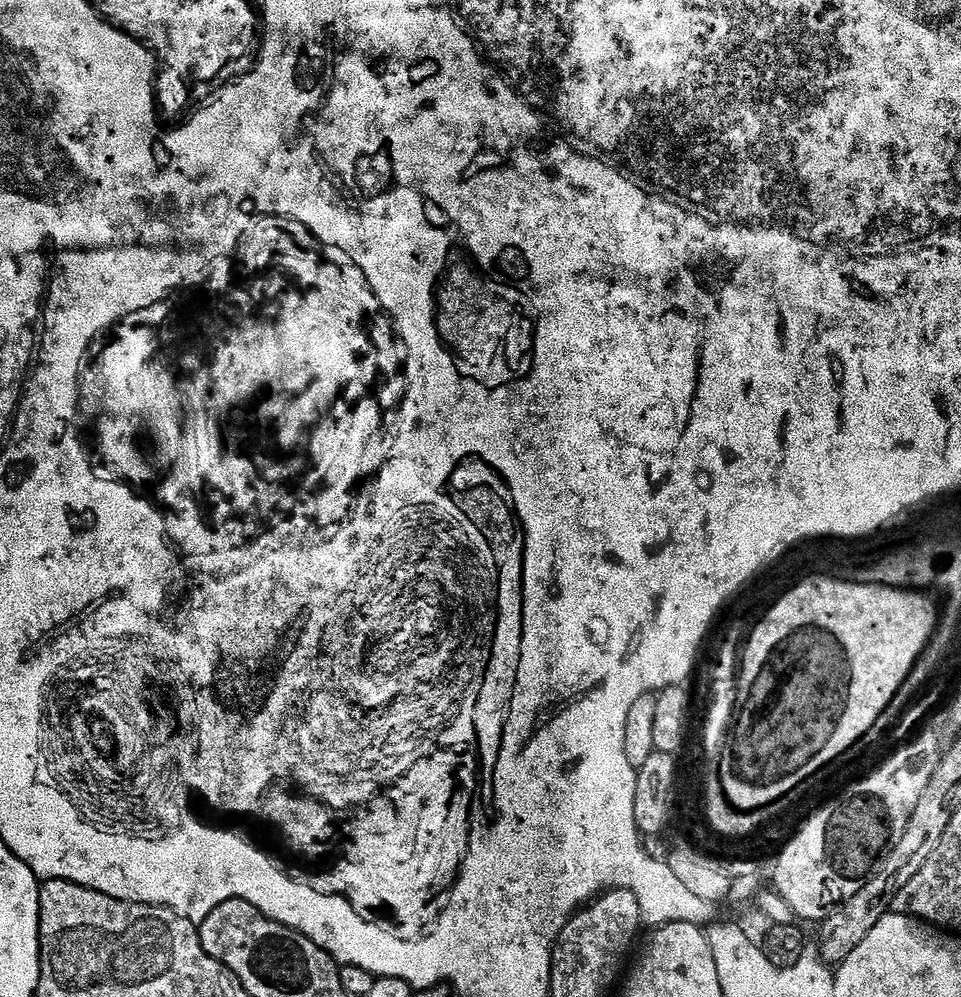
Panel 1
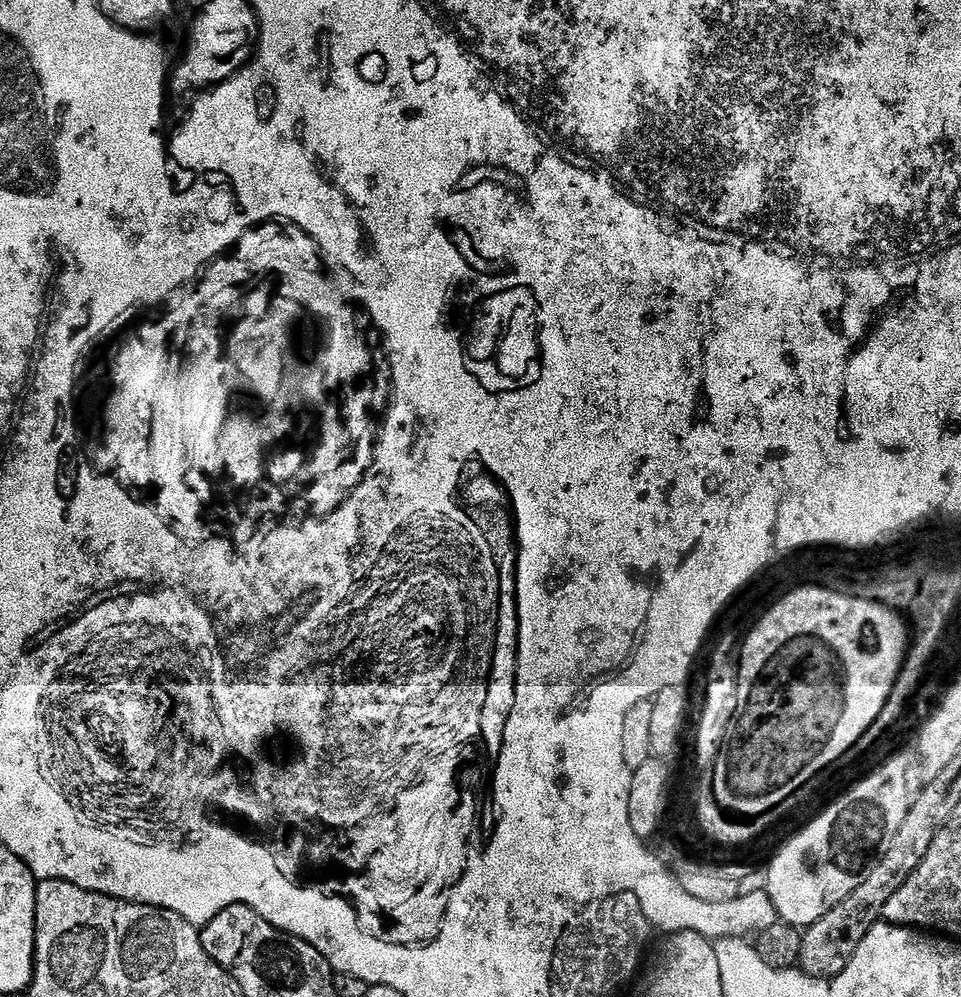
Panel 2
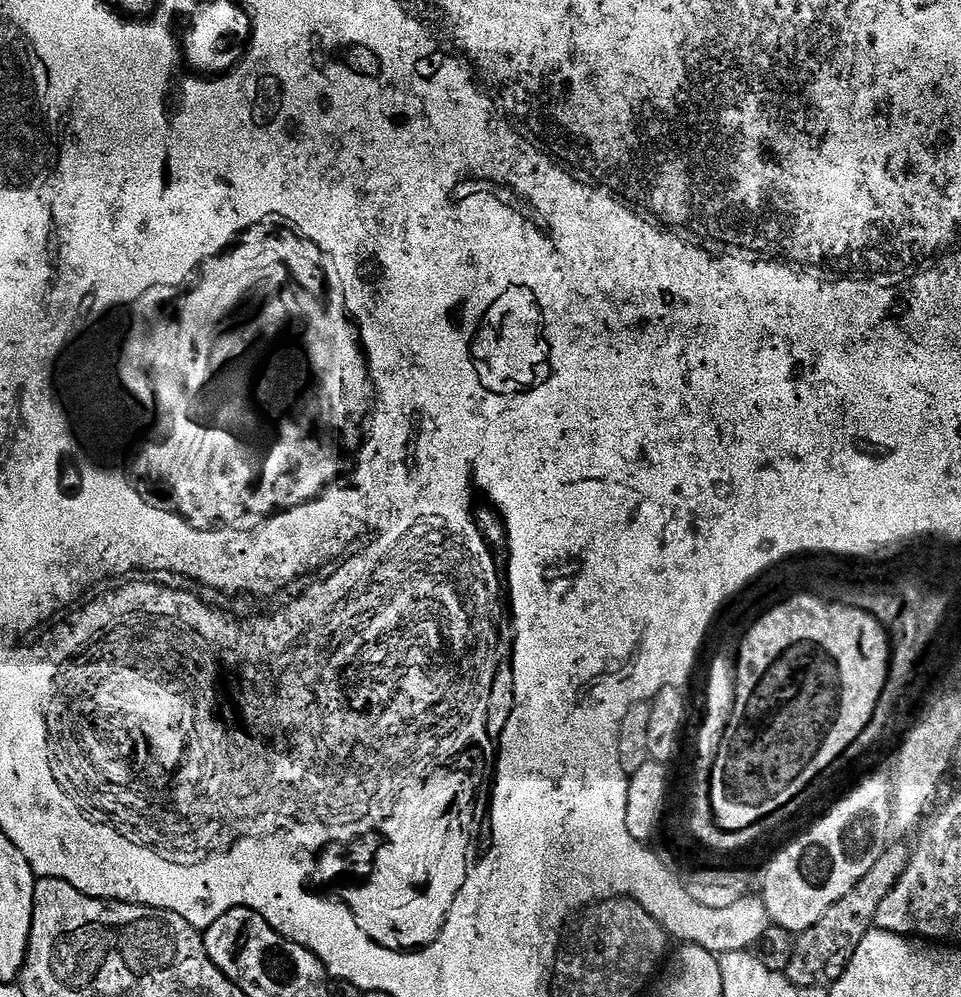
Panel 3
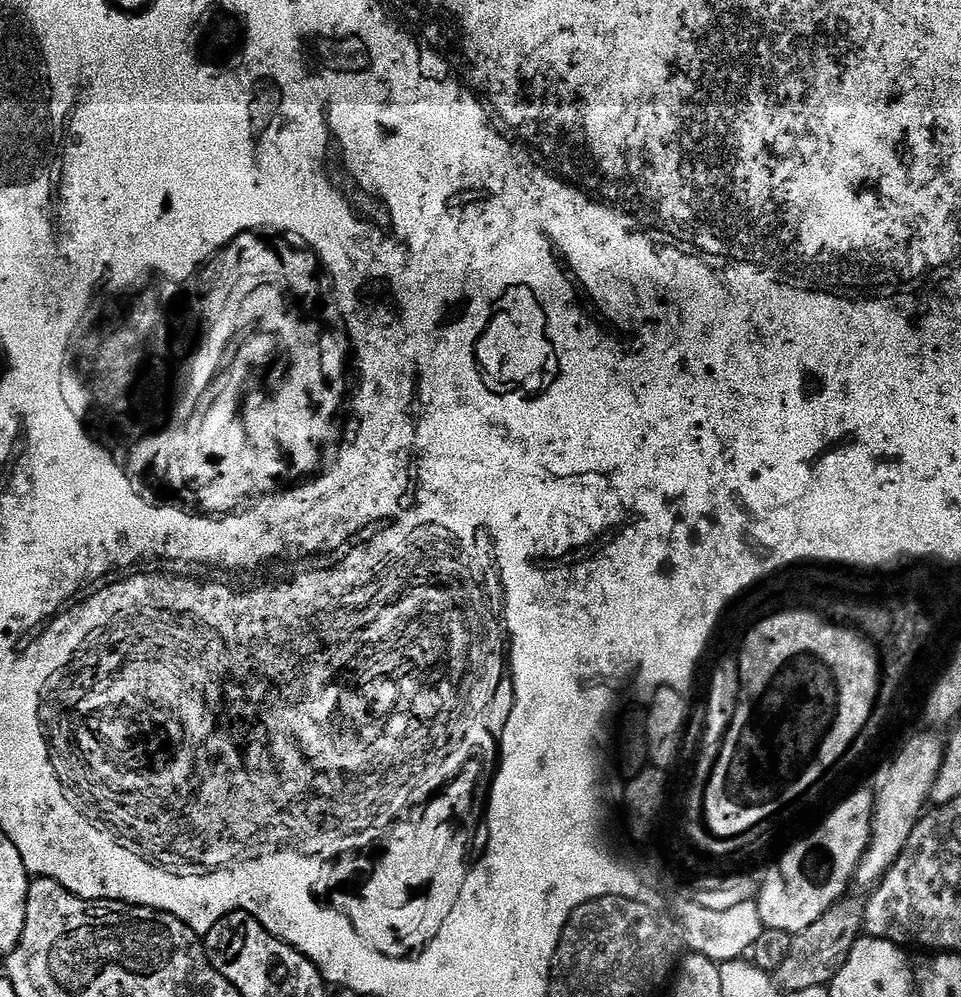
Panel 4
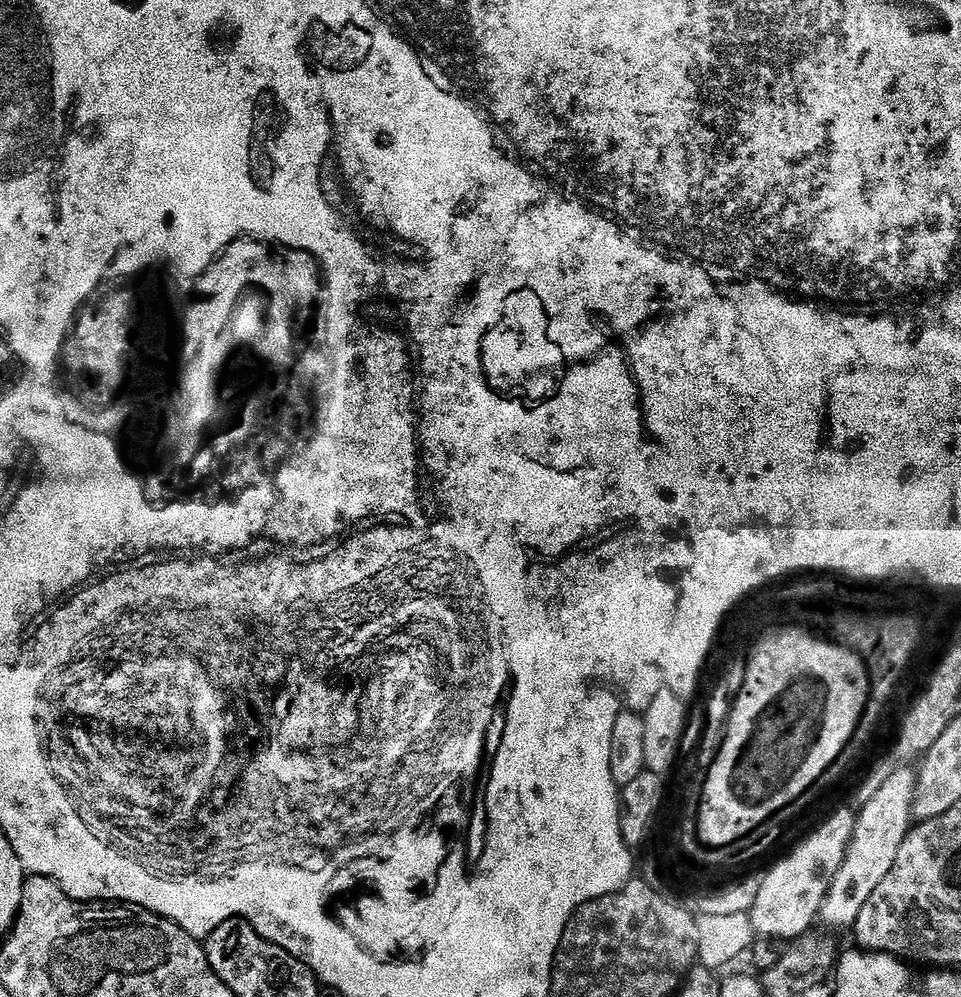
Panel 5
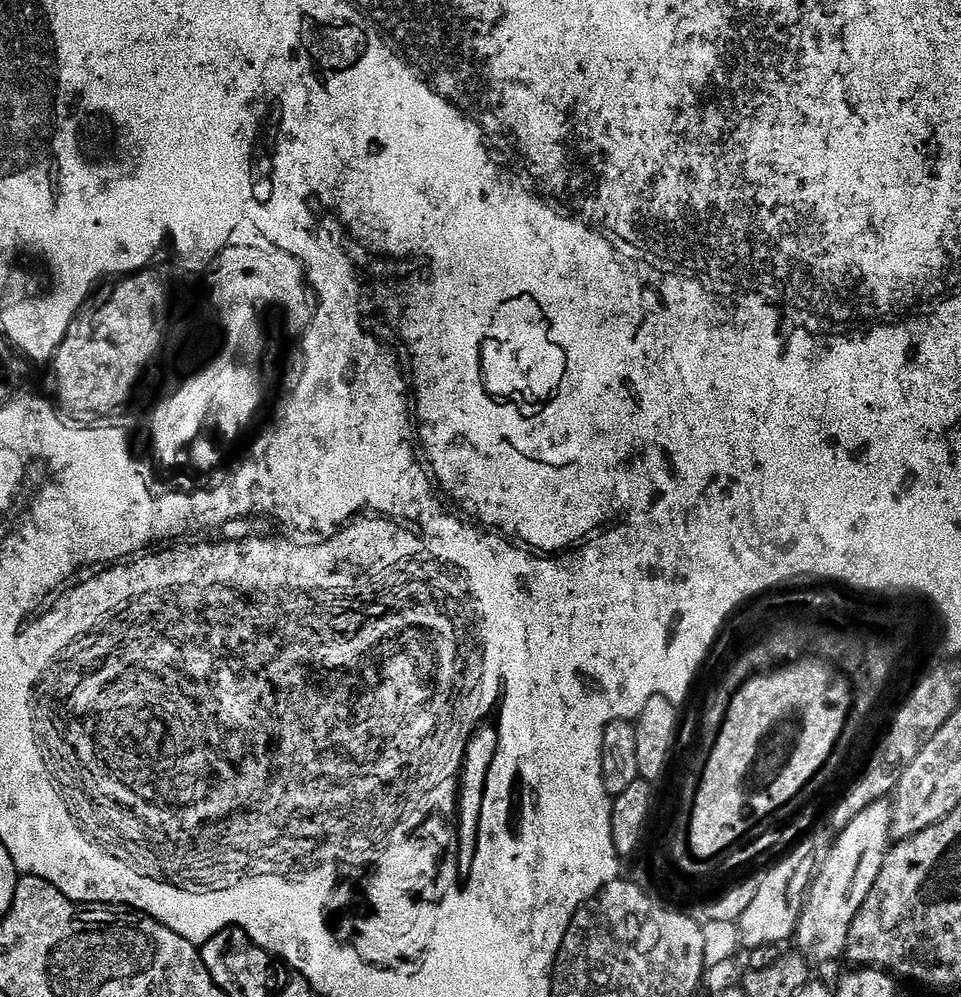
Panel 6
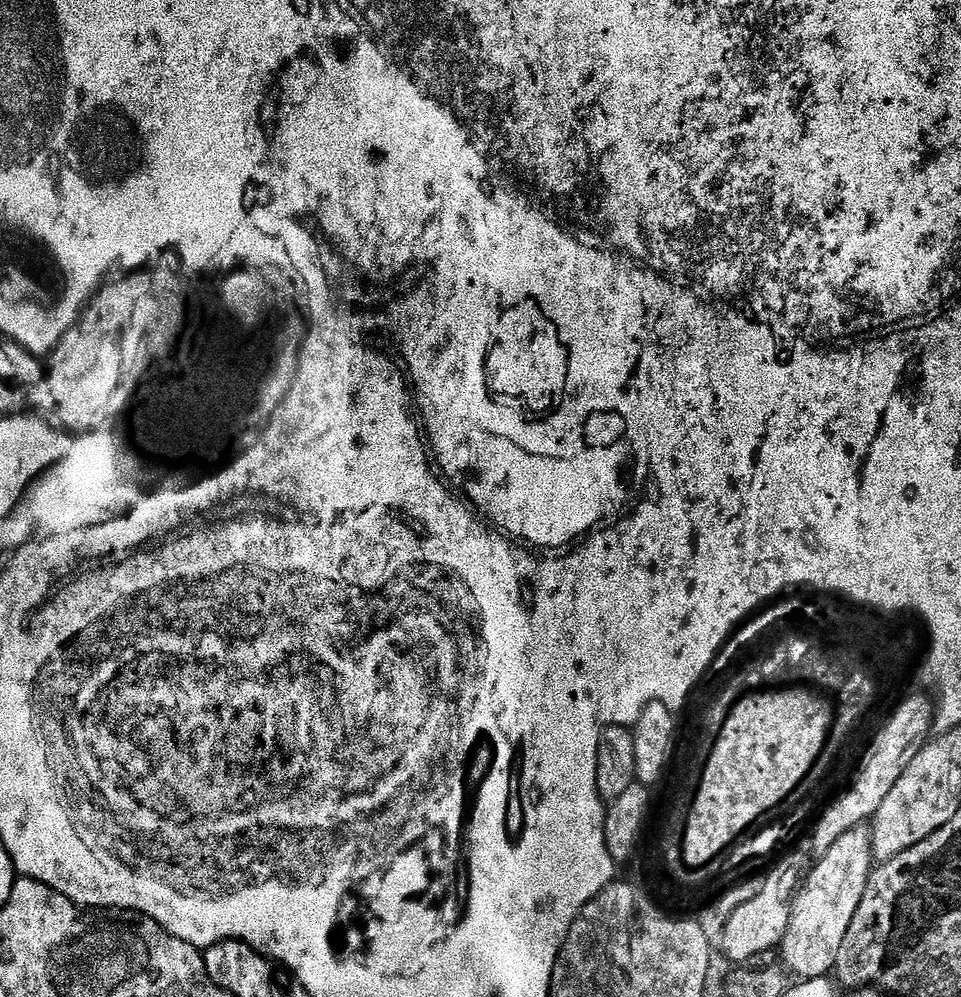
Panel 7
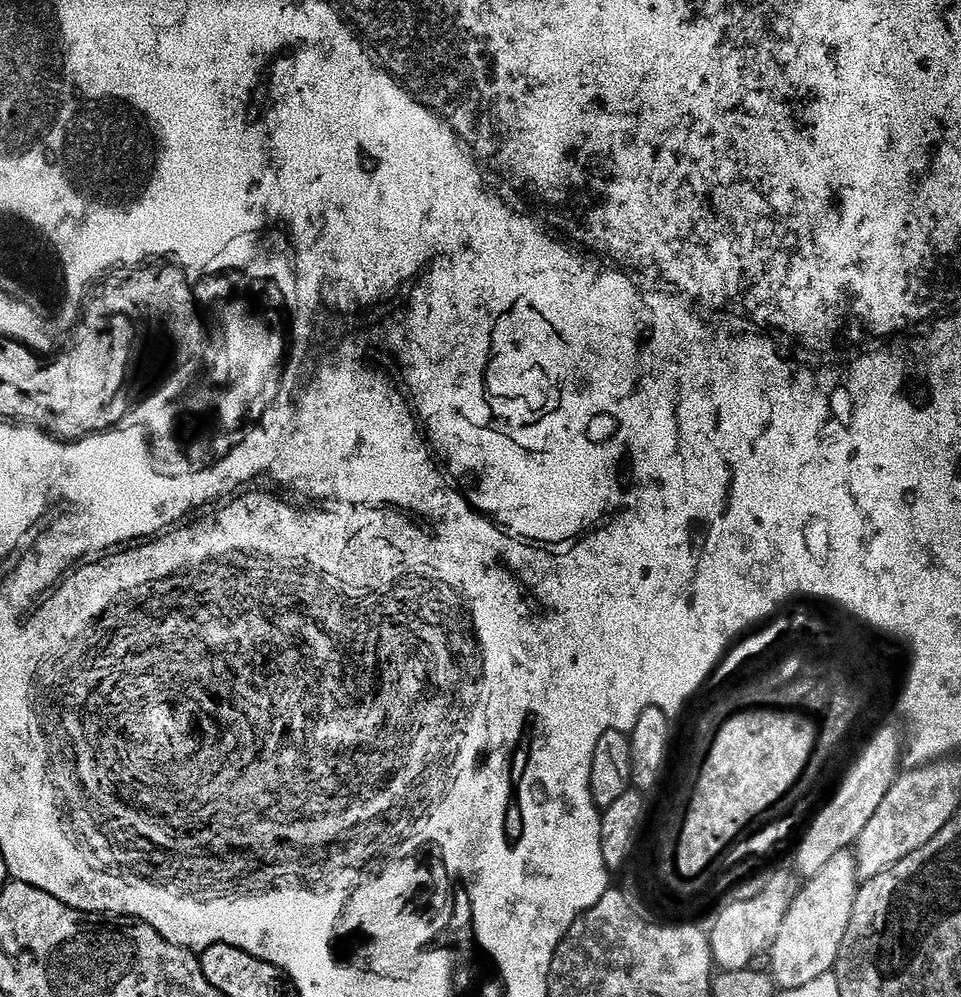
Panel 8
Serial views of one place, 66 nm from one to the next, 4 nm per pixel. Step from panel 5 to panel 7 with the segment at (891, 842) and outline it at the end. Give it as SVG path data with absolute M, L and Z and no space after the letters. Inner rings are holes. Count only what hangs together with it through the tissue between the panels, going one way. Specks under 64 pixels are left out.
M863 824L842 834L807 873L793 897L791 916L780 947L781 961L791 975L796 974L802 980L821 979L835 969L839 947L862 902L873 867L872 831L869 825Z

